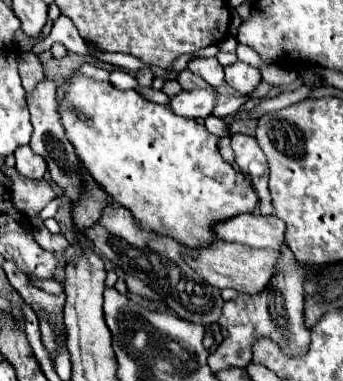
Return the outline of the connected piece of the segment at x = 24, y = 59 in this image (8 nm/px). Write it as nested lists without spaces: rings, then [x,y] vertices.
[[[23,52],[18,61],[18,71],[27,94],[31,94],[39,82],[43,82],[43,66],[38,56],[32,52]]]

